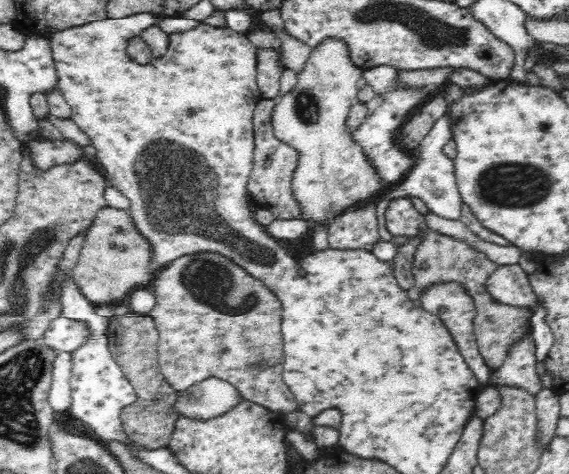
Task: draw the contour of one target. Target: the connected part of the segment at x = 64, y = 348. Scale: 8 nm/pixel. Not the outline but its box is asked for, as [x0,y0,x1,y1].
[42,316,92,352]

